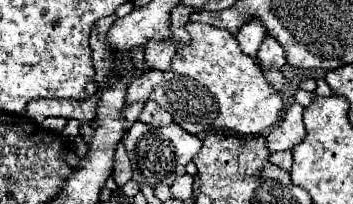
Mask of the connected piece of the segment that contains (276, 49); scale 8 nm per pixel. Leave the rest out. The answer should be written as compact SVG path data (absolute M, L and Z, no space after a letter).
M269 34L265 36L265 40L257 52L257 58L259 58L259 64L265 68L281 68L287 62L281 44L275 38L271 38Z

